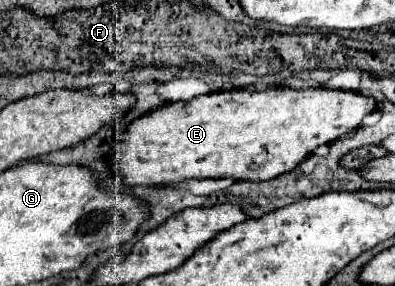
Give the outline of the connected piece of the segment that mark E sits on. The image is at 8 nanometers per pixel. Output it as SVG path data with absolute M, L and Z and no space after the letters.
M273 87L265 91L231 89L195 97L191 101L165 103L163 107L135 119L115 147L115 169L125 185L169 185L185 179L221 179L265 181L293 171L307 159L313 149L355 131L363 117L373 113L377 103L359 91L327 89L327 87Z

